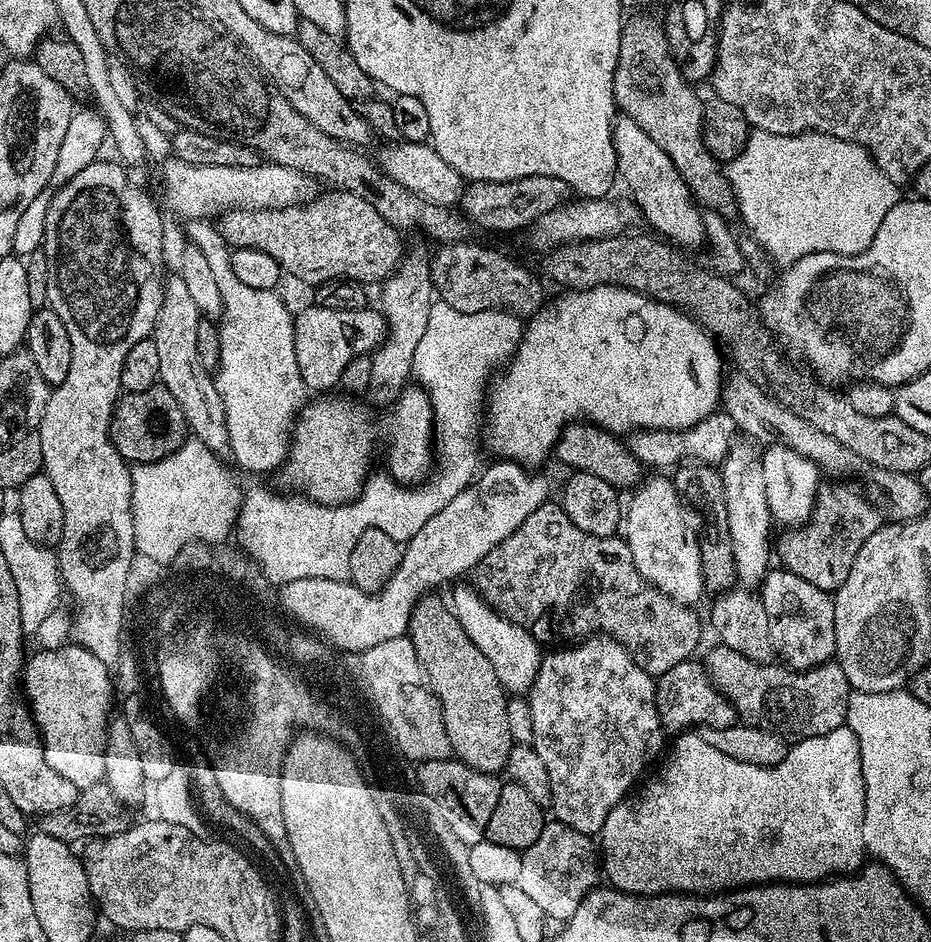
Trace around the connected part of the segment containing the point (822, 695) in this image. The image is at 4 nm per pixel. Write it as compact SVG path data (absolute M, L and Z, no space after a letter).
M713 644L702 656L702 663L716 690L734 706L739 723L773 732L789 742L830 734L830 730L845 727L850 689L839 664L829 662L797 672L776 662L759 664L738 654L738 650L730 650L730 646Z

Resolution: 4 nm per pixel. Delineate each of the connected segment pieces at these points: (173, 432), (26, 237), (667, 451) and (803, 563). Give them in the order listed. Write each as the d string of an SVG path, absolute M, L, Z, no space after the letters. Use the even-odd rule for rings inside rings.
M157 382L150 390L124 392L116 402L114 443L125 460L133 465L149 464L176 452L186 439L182 409L164 385Z
M77 109L70 120L69 129L66 130L65 137L62 138L61 149L58 152L57 165L51 174L49 187L44 188L40 194L28 206L22 214L21 221L18 222L12 243L13 251L20 256L27 256L30 253L39 251L43 247L45 236L46 214L49 210L49 204L54 195L53 189L65 185L75 174L84 170L86 166L95 163L98 159L98 152L105 140L107 141L107 121L102 114L95 109L80 110Z
M720 410L696 423L694 427L682 431L664 431L661 428L637 429L627 435L626 443L641 465L654 466L656 470L666 470L664 468L672 468L686 461L716 466L723 463L732 445L730 436L736 434L737 430L734 420L727 412Z
M836 482L840 484L826 483L819 489L816 496L816 507L812 512L812 516L803 527L797 527L791 534L792 540L788 536L784 536L780 541L775 541L774 552L781 560L781 565L786 566L787 571L798 574L798 578L806 578L806 582L810 582L810 586L818 586L823 592L832 594L836 589L842 586L842 582L846 582L846 578L850 574L850 566L854 566L854 562L858 558L858 550L862 550L862 546L866 546L866 538L870 538L870 534L874 534L880 529L882 523L882 513L863 491L855 492L852 488L847 488L844 482Z

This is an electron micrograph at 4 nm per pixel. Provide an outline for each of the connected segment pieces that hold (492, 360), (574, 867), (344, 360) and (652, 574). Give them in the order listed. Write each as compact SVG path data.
M444 301L432 304L426 331L414 352L412 374L428 393L435 431L444 435L452 454L466 452L466 438L470 438L470 446L478 446L476 416L487 385L485 379L494 366L511 359L523 329L523 319L510 310L462 314L448 310Z
M548 822L545 823L542 834L538 834L538 842L523 849L518 883L522 890L526 890L526 895L531 900L542 906L545 917L552 919L553 916L560 922L567 922L574 914L574 910L578 910L578 906L588 897L588 893L597 887L596 872L598 876L598 848L593 837L562 823Z
M319 306L304 308L294 316L294 352L298 358L298 370L302 374L305 389L322 394L339 385L343 371L353 357L372 354L386 335L384 317L375 307L362 310L326 310Z
M656 474L653 480L645 479L631 493L632 501L626 504L622 532L630 546L630 554L634 554L638 574L679 604L696 606L700 596L705 595L700 537L697 529L692 529L692 520L687 516L689 513L675 483L664 476Z

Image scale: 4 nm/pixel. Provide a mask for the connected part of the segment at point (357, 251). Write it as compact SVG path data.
M343 190L324 191L328 192L321 196L313 195L307 202L294 204L290 208L233 208L219 217L218 229L229 249L262 250L262 254L270 254L270 258L278 262L281 273L288 275L289 272L294 279L309 286L343 276L361 282L387 280L396 272L406 252L405 246L400 245L401 235L397 229L388 224L386 218L370 206L370 202L358 198L358 194Z

